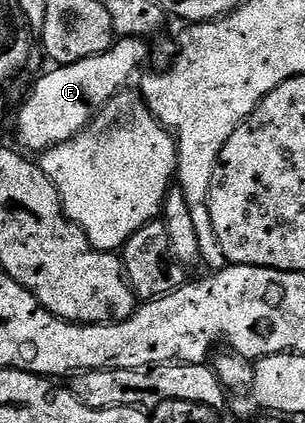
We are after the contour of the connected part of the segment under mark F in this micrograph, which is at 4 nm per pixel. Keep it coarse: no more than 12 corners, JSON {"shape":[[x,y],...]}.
{"shape":[[119,38],[55,66],[16,119],[17,144],[71,141],[147,63],[151,46]]}

